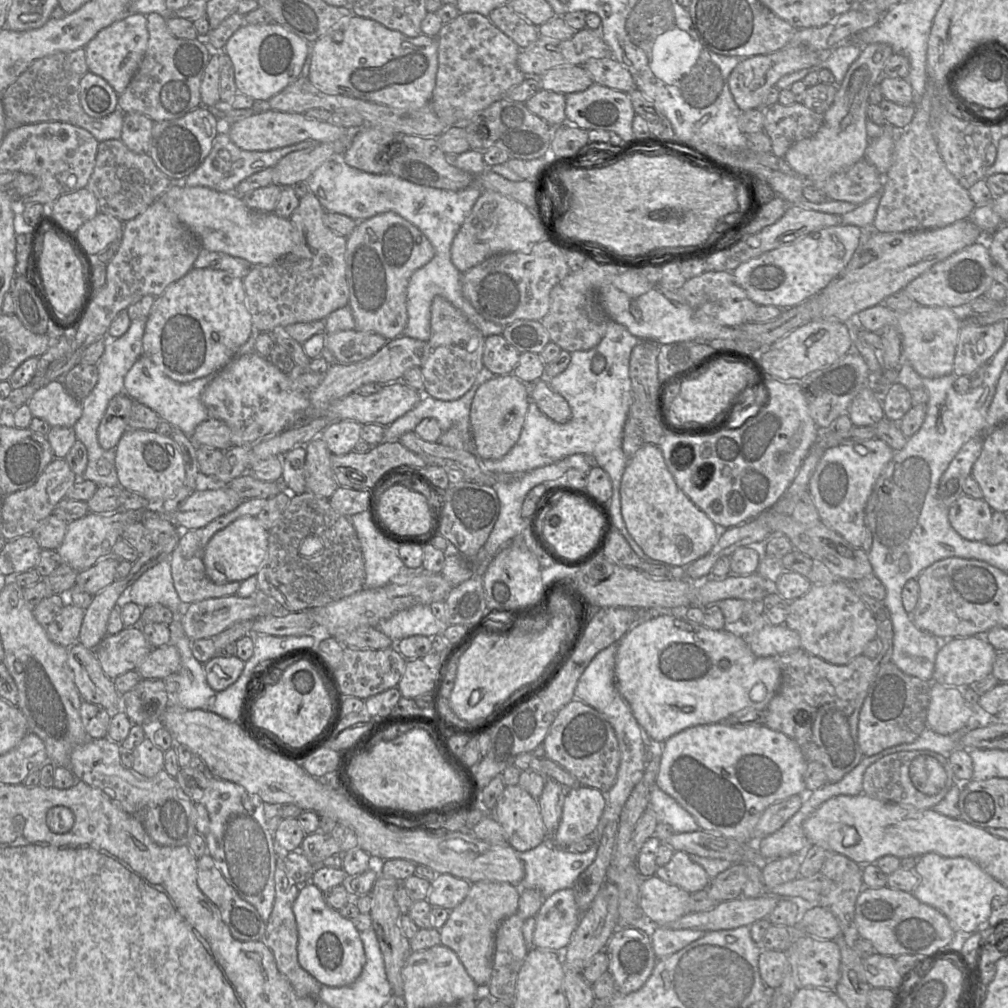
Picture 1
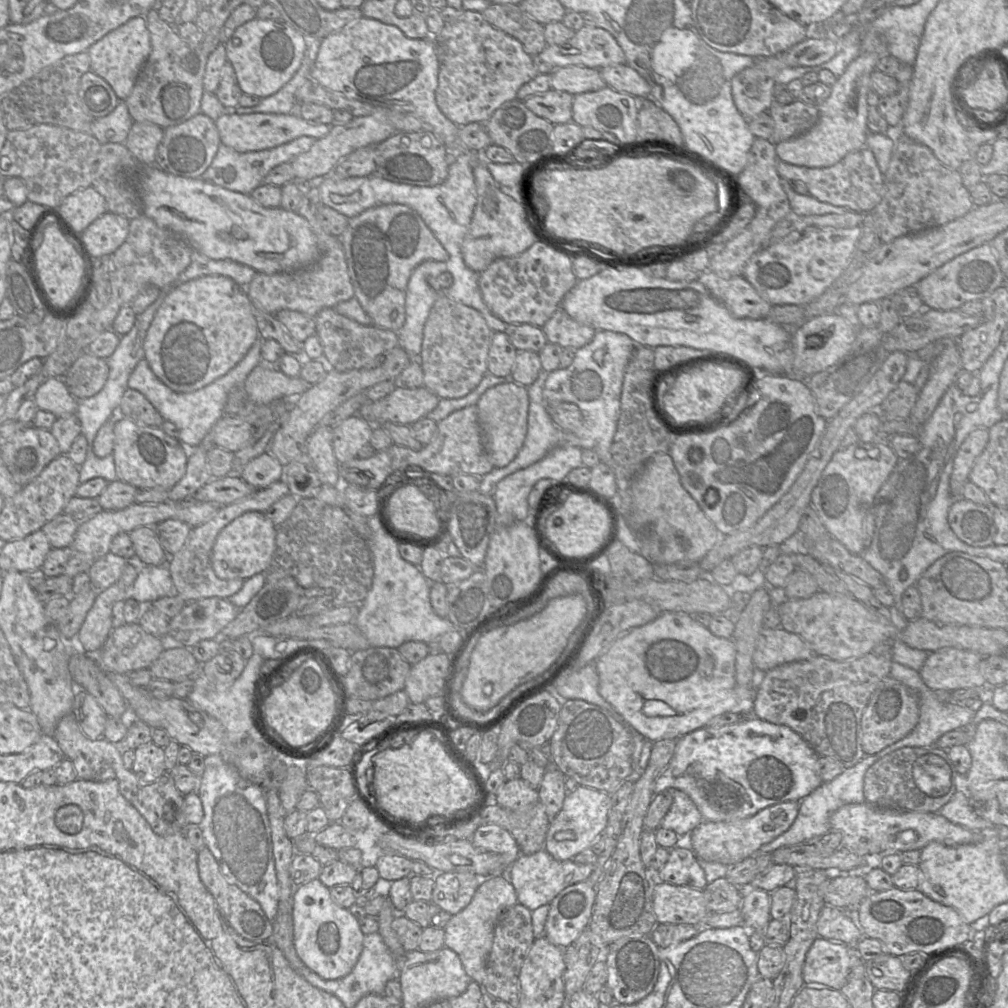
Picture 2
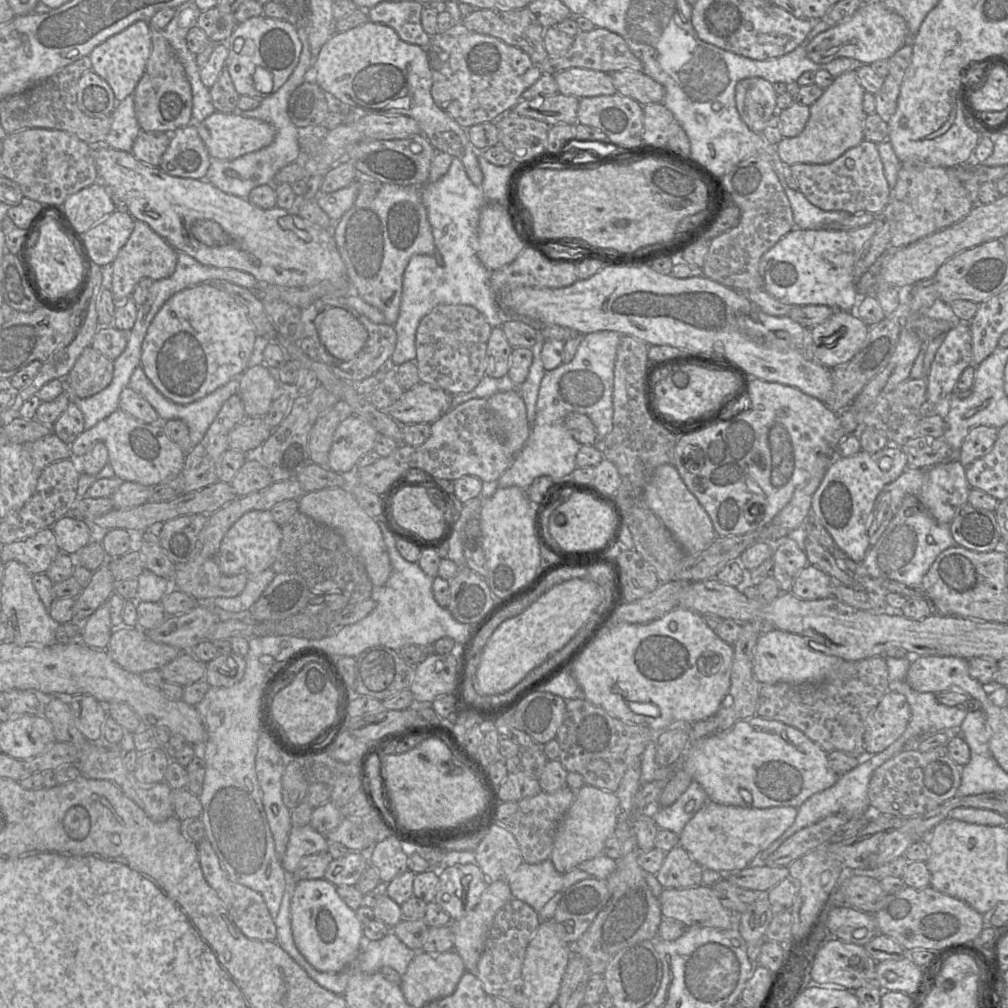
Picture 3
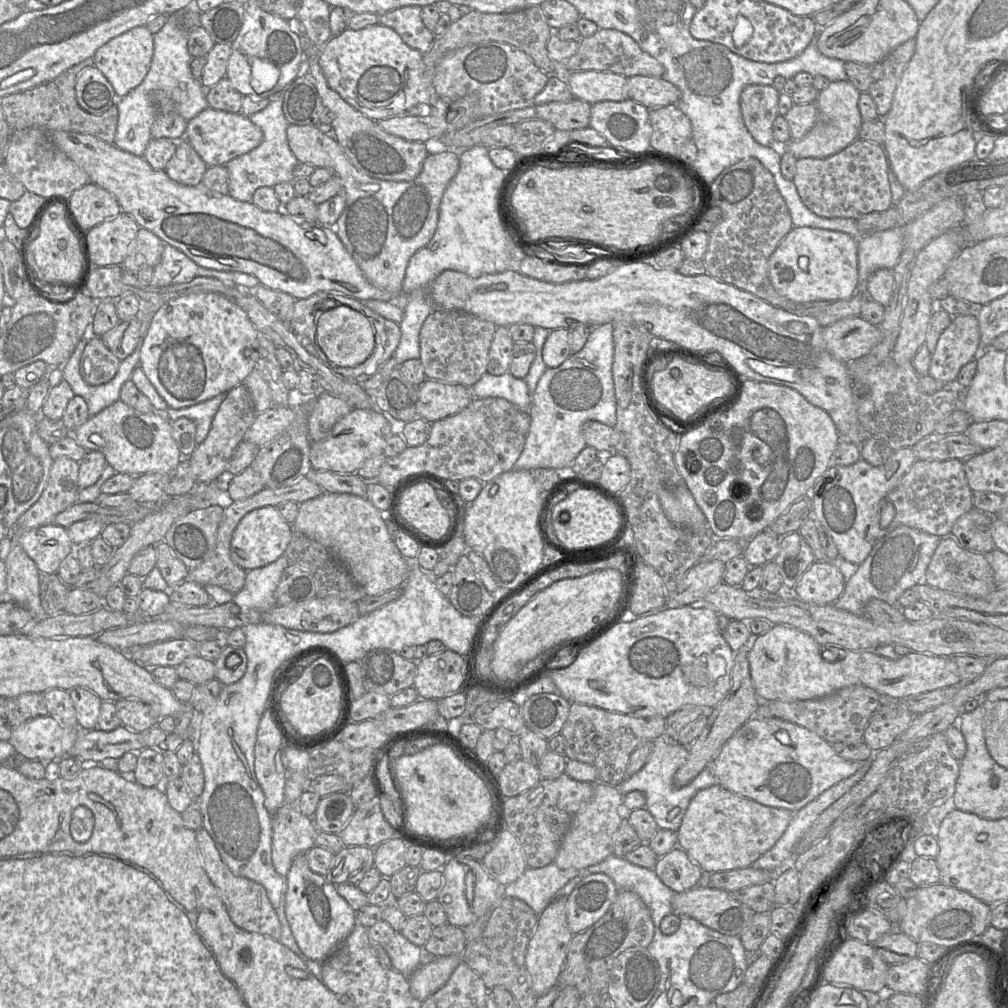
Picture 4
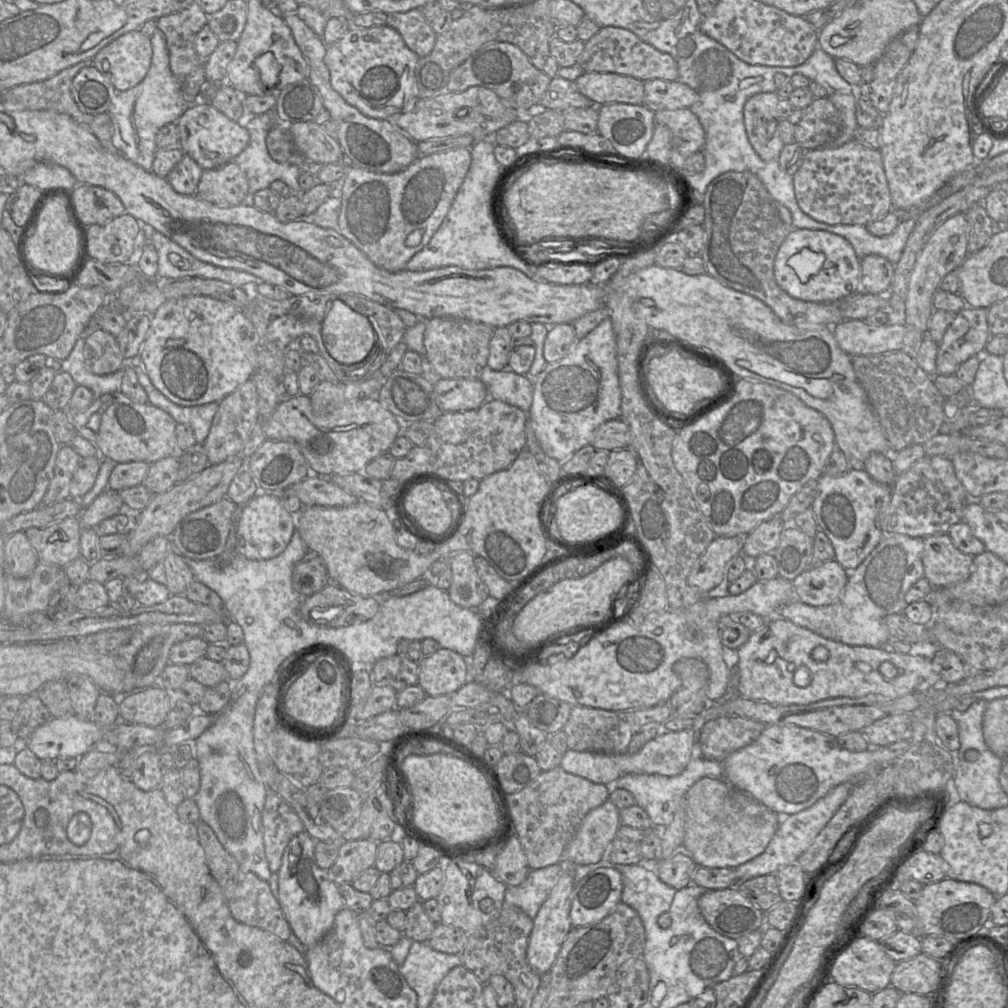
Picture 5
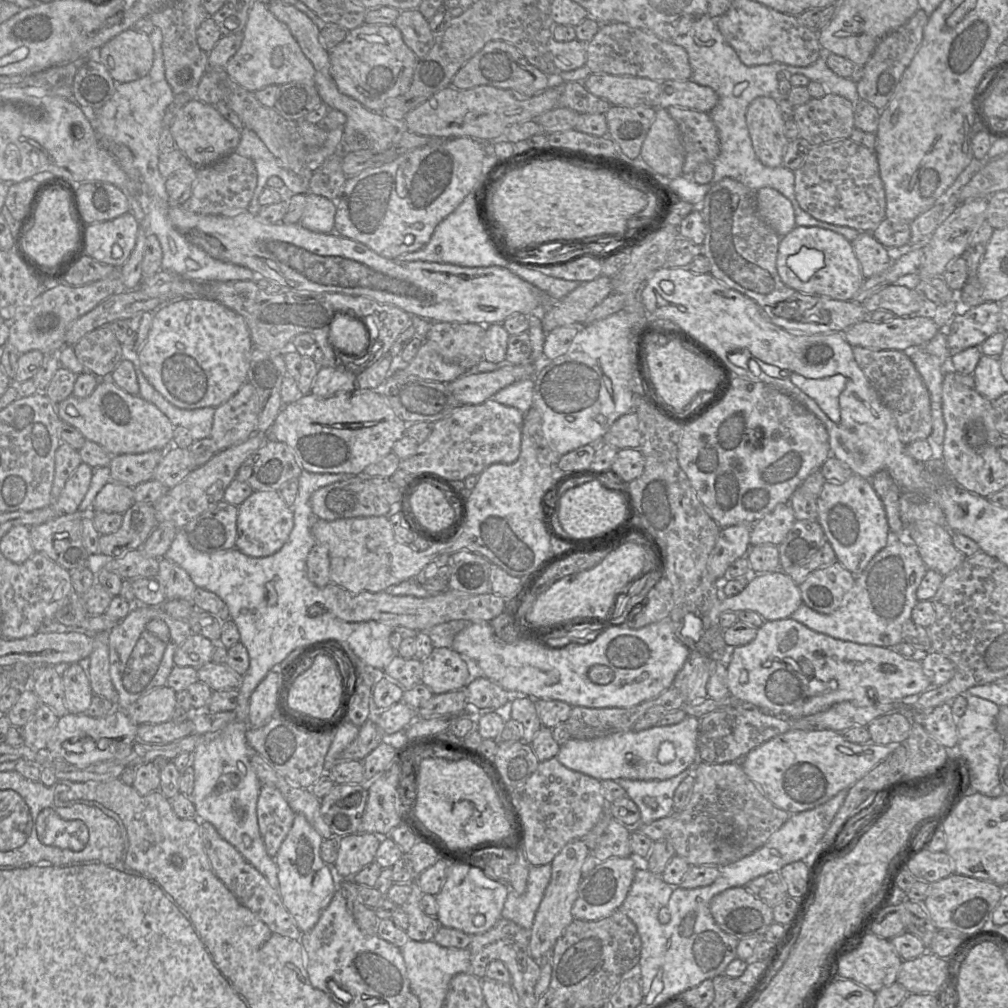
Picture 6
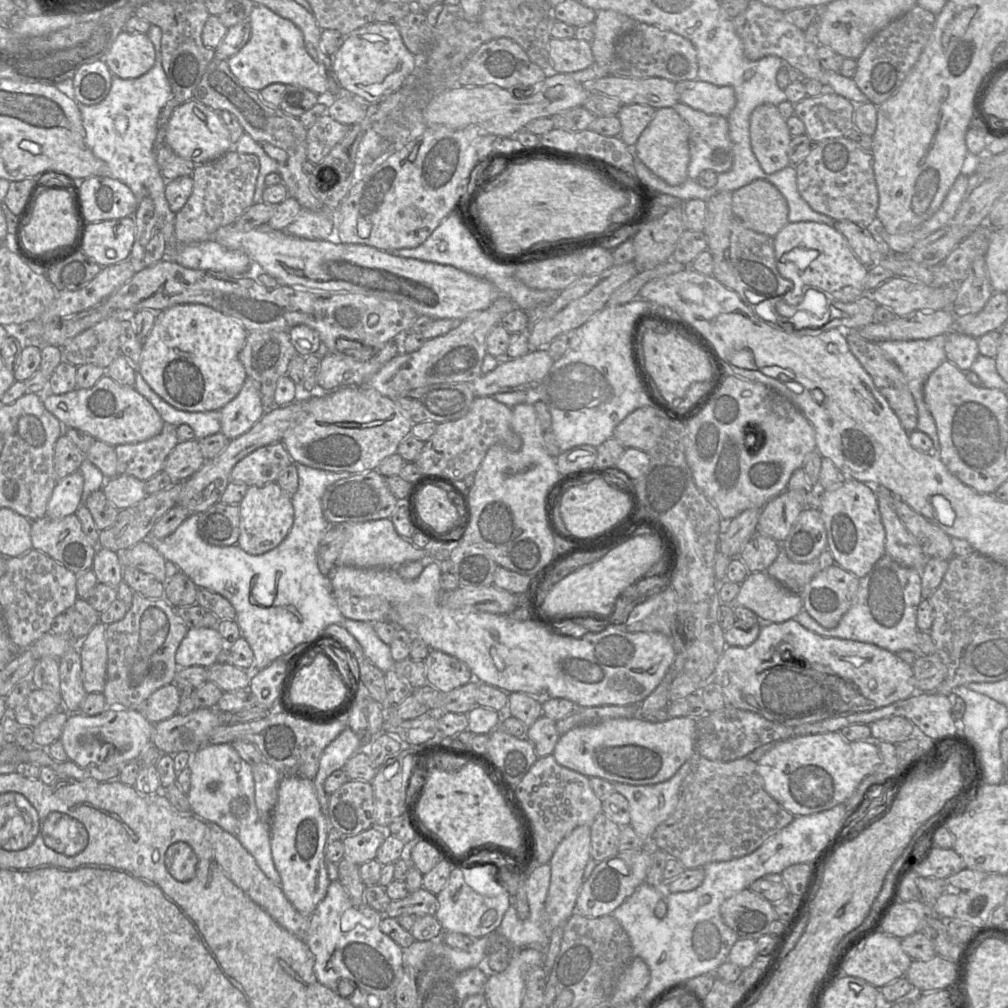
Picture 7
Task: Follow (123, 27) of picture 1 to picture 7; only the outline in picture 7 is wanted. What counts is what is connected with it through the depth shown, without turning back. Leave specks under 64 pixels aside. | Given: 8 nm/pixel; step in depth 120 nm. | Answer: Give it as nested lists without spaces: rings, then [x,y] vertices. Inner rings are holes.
[[[122,31],[103,56],[111,73],[122,79],[134,79],[147,73],[155,64],[152,41],[144,33]]]

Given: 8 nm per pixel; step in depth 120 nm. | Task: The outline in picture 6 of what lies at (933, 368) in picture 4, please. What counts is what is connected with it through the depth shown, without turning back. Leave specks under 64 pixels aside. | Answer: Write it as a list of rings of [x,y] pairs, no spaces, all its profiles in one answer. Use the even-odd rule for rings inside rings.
[[[983,302],[964,314],[955,315],[945,329],[950,357],[969,347],[979,347],[999,331],[999,316],[997,302]]]

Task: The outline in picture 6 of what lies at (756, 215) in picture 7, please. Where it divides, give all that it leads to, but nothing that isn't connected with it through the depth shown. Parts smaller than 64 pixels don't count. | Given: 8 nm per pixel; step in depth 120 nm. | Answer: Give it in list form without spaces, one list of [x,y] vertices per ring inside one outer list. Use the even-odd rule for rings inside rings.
[[[763,187],[755,192],[756,210],[762,220],[780,237],[788,234],[795,226],[792,203],[779,191]]]

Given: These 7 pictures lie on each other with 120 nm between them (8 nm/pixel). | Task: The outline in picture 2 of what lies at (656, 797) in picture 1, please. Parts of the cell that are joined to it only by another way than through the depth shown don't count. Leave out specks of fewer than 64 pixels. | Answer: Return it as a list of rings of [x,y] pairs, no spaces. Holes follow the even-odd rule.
[[[666,790],[672,795],[672,805],[660,823],[660,827],[673,830],[685,839],[704,820],[693,800],[683,791]]]

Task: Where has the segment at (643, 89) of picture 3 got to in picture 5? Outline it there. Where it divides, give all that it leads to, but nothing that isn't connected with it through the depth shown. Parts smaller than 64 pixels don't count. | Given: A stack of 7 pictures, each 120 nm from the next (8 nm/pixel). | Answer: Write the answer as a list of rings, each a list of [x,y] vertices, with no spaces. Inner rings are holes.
[[[650,79],[644,81],[643,105],[653,112],[690,108],[699,99],[698,93],[676,80]]]

